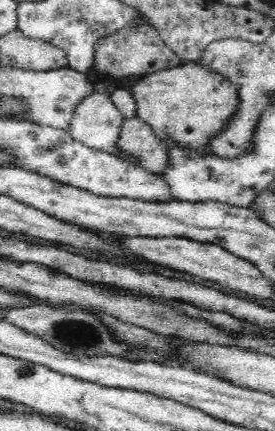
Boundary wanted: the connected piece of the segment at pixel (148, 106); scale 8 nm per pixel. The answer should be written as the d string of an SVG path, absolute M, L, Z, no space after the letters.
M185 62L174 69L144 75L130 88L130 91L138 106L138 117L151 126L159 138L167 144L173 141L175 148L191 149L203 158L209 158L214 154L210 142L217 140L225 132L234 114L238 112L240 103L239 89L236 84L217 71L205 68L199 63Z

